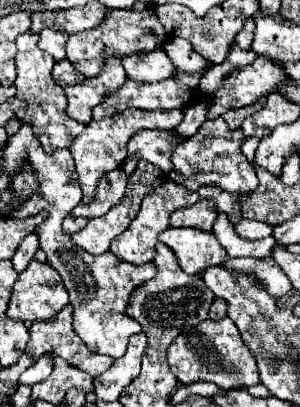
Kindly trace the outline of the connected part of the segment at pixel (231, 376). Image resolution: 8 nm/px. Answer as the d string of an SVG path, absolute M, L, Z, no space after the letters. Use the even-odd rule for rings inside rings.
M228 317L220 321L206 319L198 327L180 333L168 349L168 363L176 379L184 385L196 381L210 381L222 389L248 389L260 383L256 357L242 341L240 331Z

